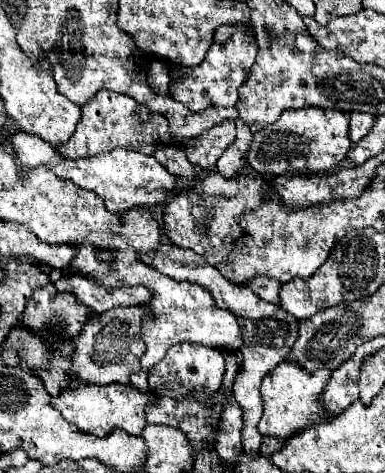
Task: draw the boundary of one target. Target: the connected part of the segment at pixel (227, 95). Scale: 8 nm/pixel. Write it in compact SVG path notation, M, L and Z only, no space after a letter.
M232 24L232 26L220 26L214 32L212 44L204 56L204 62L192 68L182 82L176 86L170 86L172 98L180 100L184 106L188 106L194 112L206 110L210 104L216 106L234 106L238 100L238 88L244 82L250 66L254 64L258 52L254 26L252 24Z

